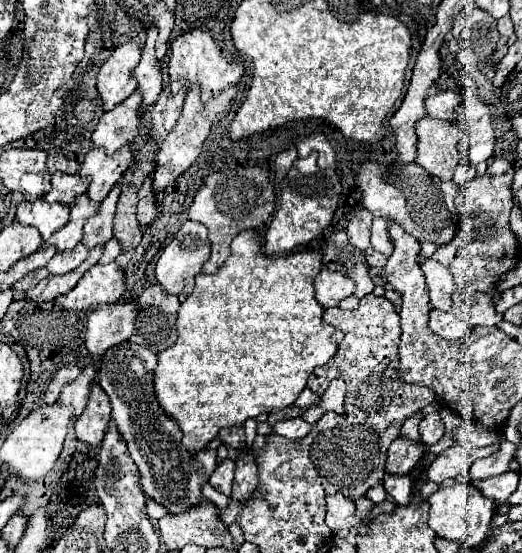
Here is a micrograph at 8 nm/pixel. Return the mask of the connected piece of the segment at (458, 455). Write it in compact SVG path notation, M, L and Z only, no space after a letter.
M453 445L453 447L449 447L449 449L445 449L443 453L437 455L437 459L427 469L427 479L441 485L445 479L465 475L465 473L469 473L475 459L487 457L493 451L495 451L495 447L485 447L485 449L473 449L471 447L471 451L469 451L461 445Z

